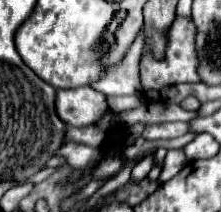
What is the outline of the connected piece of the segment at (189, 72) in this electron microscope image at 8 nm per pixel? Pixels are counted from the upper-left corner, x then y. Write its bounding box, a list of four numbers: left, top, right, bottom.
[139,17,199,91]

